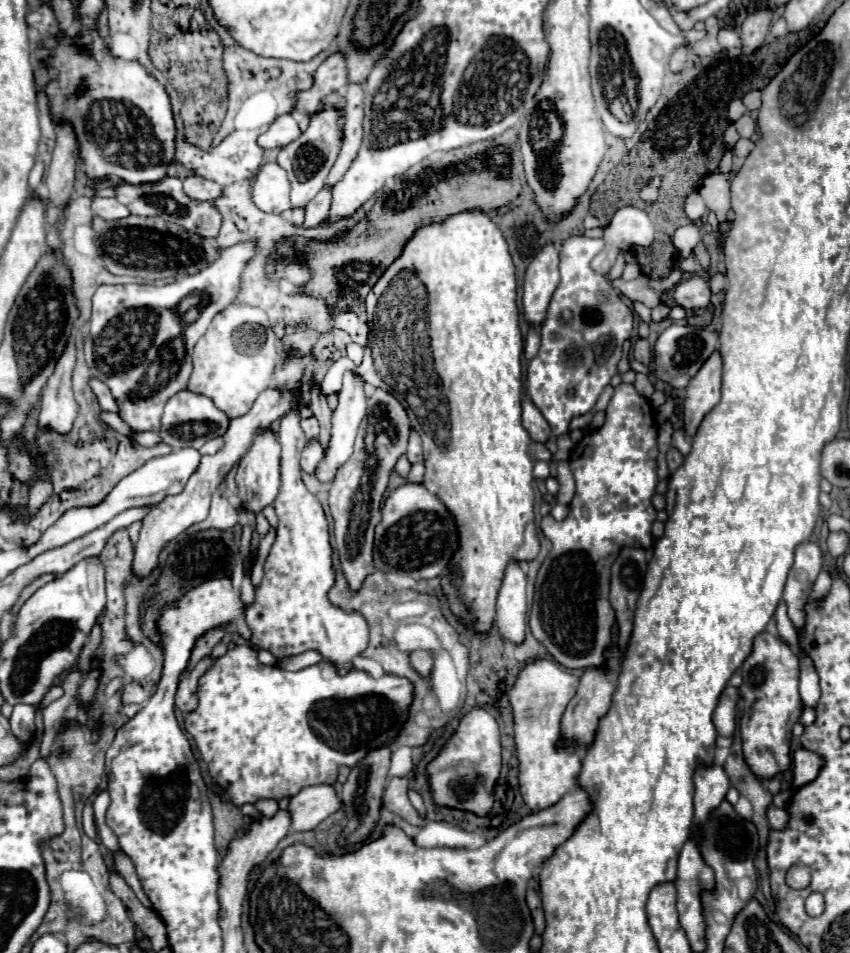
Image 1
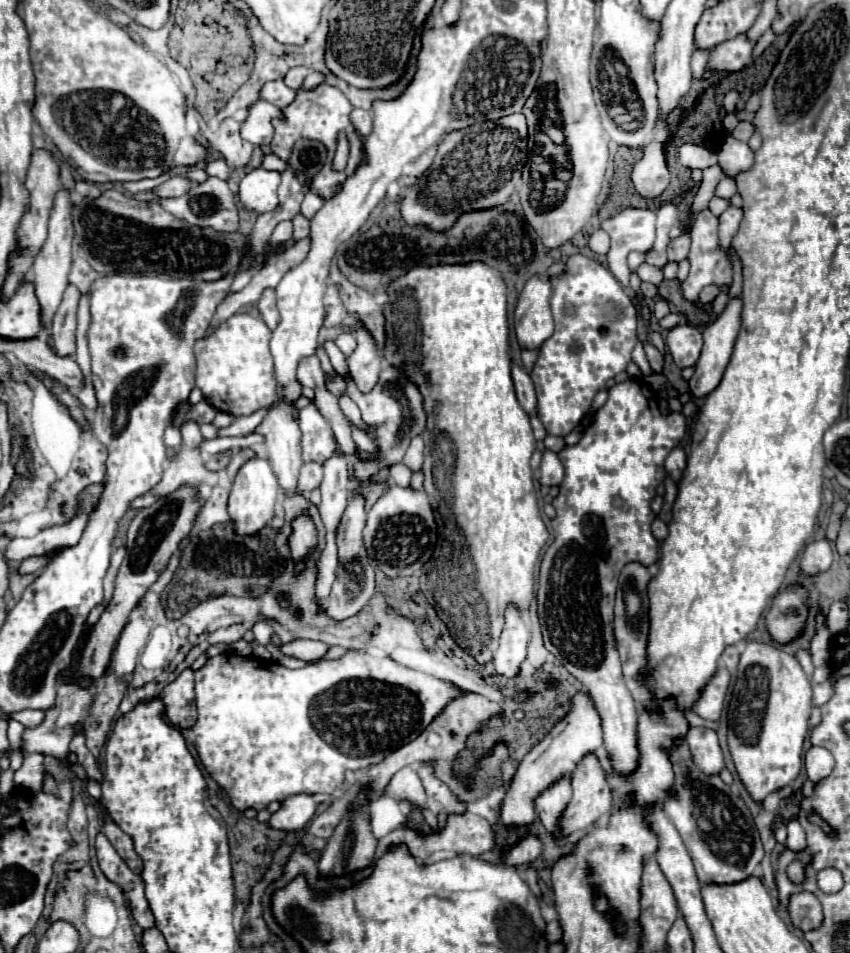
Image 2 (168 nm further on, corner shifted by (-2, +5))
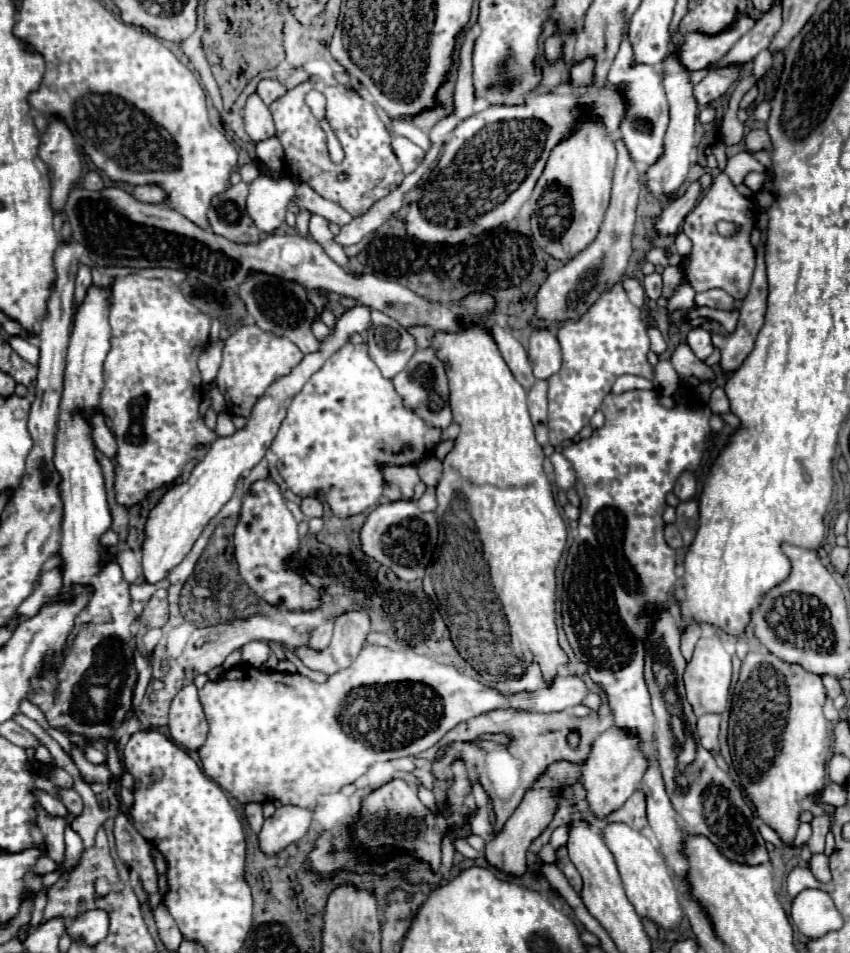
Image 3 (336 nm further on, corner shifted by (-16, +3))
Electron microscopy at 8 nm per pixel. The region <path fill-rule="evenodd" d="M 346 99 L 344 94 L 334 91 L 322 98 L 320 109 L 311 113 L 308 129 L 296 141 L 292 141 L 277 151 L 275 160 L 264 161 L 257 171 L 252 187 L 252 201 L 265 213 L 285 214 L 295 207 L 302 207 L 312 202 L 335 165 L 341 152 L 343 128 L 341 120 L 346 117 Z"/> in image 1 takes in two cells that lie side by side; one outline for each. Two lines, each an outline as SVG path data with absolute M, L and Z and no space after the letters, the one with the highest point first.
M334 91L322 98L320 109L311 113L308 129L296 141L292 141L283 149L277 151L275 161L288 172L290 186L289 194L291 208L302 207L312 202L322 187L325 187L326 178L335 165L341 152L343 142L343 128L341 120L346 117L346 99L344 94Z
M275 160L264 161L252 187L252 201L265 213L285 214L292 210L288 172Z

